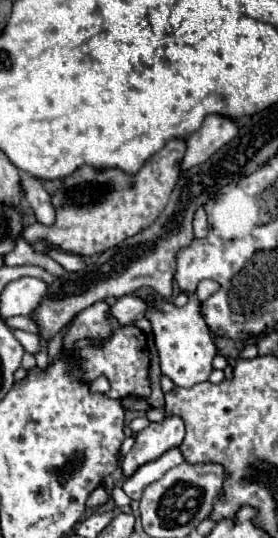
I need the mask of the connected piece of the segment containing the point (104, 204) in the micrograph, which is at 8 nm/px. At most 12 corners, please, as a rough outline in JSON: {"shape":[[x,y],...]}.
{"shape":[[183,138],[137,174],[77,168],[41,236],[95,256],[149,228],[181,176]]}

